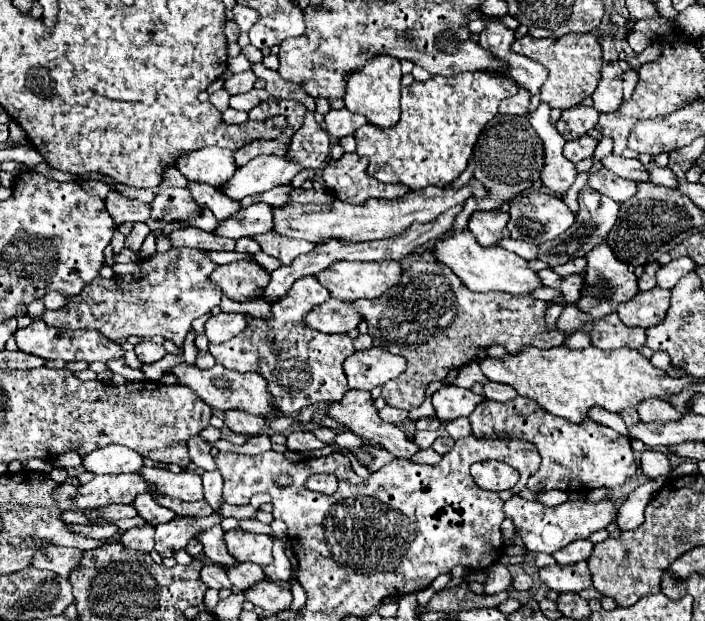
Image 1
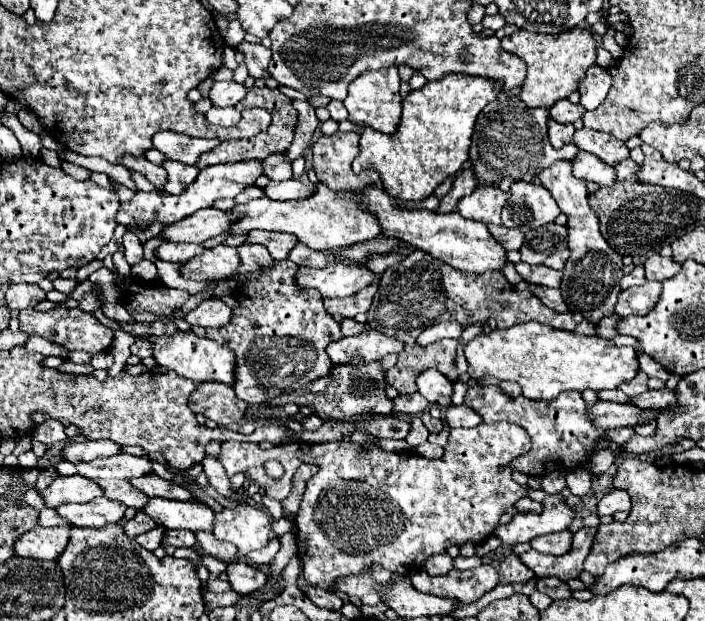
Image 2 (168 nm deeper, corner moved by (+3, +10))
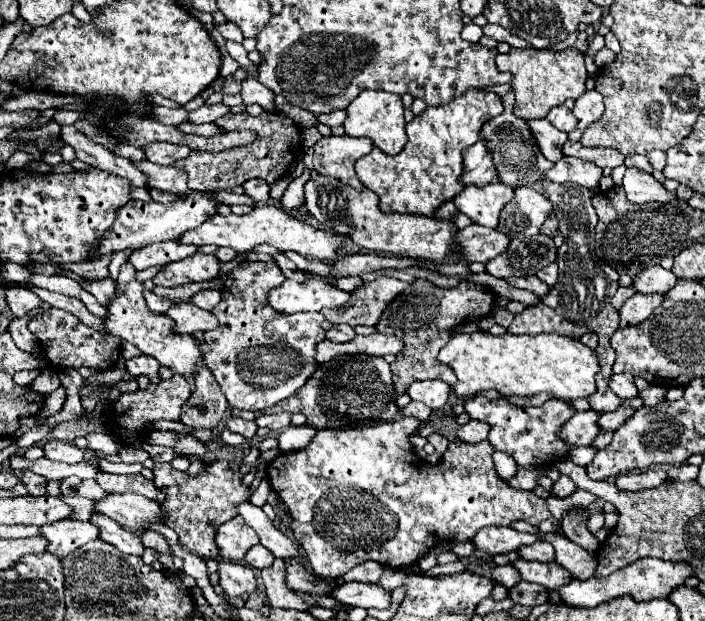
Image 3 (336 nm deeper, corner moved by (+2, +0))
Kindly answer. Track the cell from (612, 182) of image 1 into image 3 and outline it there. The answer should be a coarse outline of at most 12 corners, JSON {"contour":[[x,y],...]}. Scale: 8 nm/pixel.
{"contour":[[562,158],[546,174],[552,182],[596,188],[602,168],[578,158]]}

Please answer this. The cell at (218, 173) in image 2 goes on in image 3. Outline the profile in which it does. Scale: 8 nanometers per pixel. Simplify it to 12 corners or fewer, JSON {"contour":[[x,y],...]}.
{"contour":[[216,192],[128,202],[94,258],[176,240],[216,214]]}

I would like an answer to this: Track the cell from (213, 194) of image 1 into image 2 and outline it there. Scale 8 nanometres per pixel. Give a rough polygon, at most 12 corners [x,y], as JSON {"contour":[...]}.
{"contour":[[167,160],[169,194],[181,194],[199,174],[195,166]]}

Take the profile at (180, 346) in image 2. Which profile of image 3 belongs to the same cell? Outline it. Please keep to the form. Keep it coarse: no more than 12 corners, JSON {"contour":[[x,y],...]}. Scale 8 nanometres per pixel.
{"contour":[[126,262],[108,306],[110,334],[174,374],[196,376],[200,342],[150,314],[138,270]]}

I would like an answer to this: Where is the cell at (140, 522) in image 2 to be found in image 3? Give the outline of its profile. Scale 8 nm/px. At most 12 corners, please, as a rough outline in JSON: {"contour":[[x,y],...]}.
{"contour":[[154,530],[142,532],[142,544],[160,552],[164,568],[176,572],[166,538]]}

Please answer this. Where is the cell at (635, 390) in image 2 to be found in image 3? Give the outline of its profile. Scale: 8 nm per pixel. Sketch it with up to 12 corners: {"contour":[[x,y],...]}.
{"contour":[[612,374],[610,388],[622,400],[638,396],[634,376]]}

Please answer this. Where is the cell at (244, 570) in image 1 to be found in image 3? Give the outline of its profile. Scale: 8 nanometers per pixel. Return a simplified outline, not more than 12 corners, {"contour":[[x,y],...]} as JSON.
{"contour":[[226,460],[186,476],[154,464],[182,546],[218,558],[216,530],[248,488]]}

